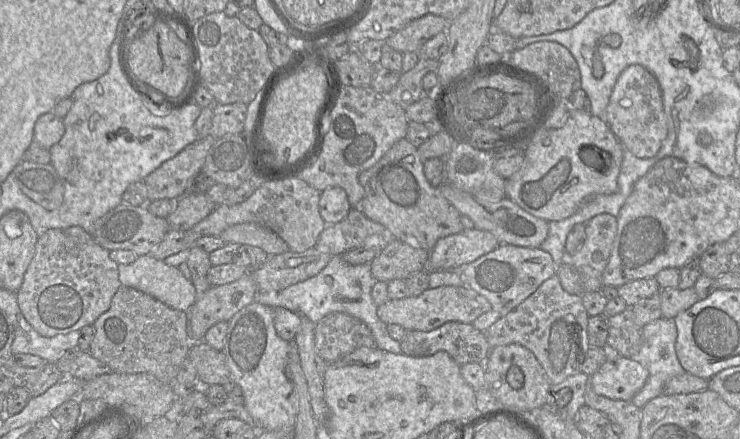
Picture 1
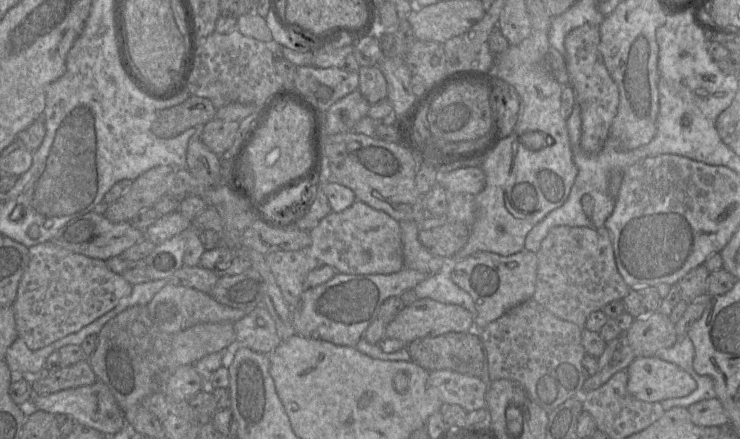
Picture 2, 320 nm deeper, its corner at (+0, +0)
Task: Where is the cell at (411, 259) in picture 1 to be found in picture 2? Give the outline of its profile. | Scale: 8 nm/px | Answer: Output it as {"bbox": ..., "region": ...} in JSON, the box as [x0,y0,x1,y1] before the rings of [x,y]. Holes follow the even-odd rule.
{"bbox":[420,221,470,257],"region":[[[448,221],[430,230],[420,230],[421,244],[434,256],[453,257],[466,244],[470,227],[459,221]]]}

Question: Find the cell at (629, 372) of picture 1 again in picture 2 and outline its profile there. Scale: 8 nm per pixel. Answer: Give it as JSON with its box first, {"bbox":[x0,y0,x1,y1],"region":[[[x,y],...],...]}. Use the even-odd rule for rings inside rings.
{"bbox":[626,357,696,402],"region":[[[636,357],[626,371],[628,392],[645,402],[685,397],[696,388],[687,372],[657,357]]]}

